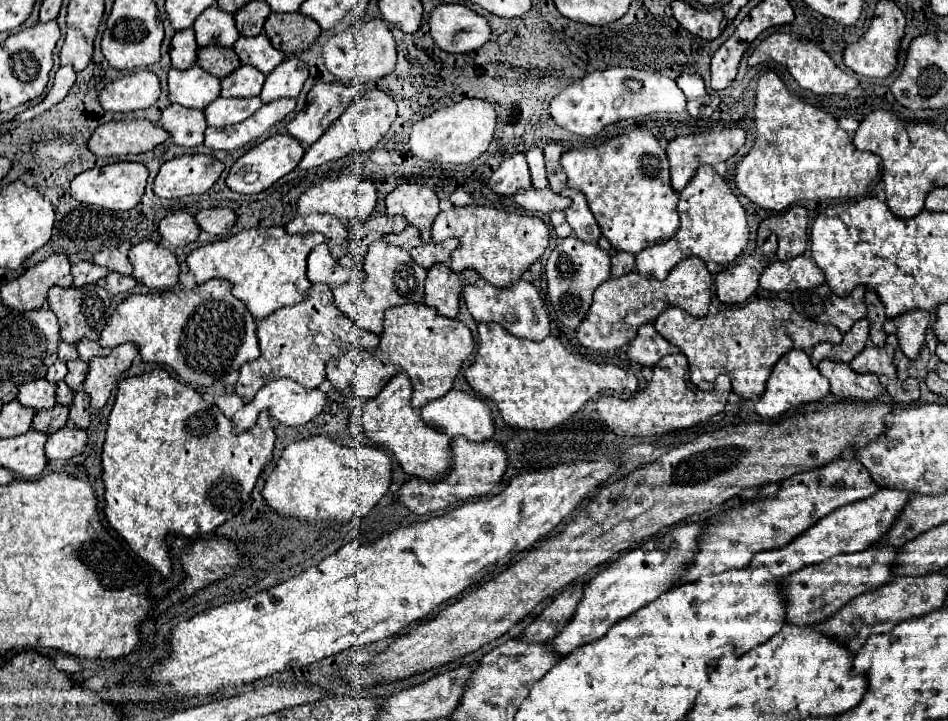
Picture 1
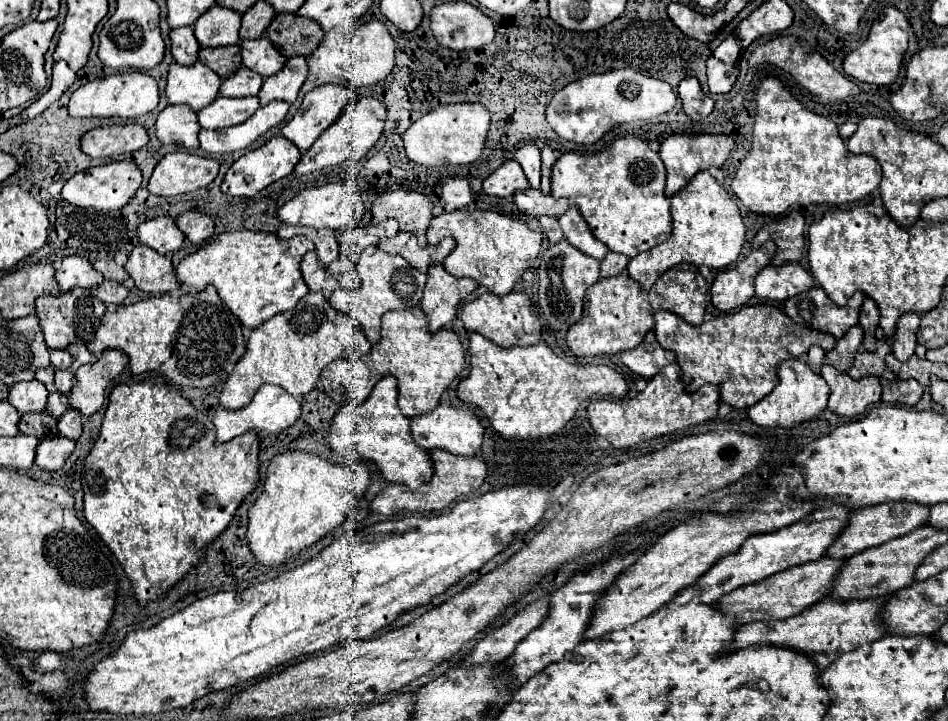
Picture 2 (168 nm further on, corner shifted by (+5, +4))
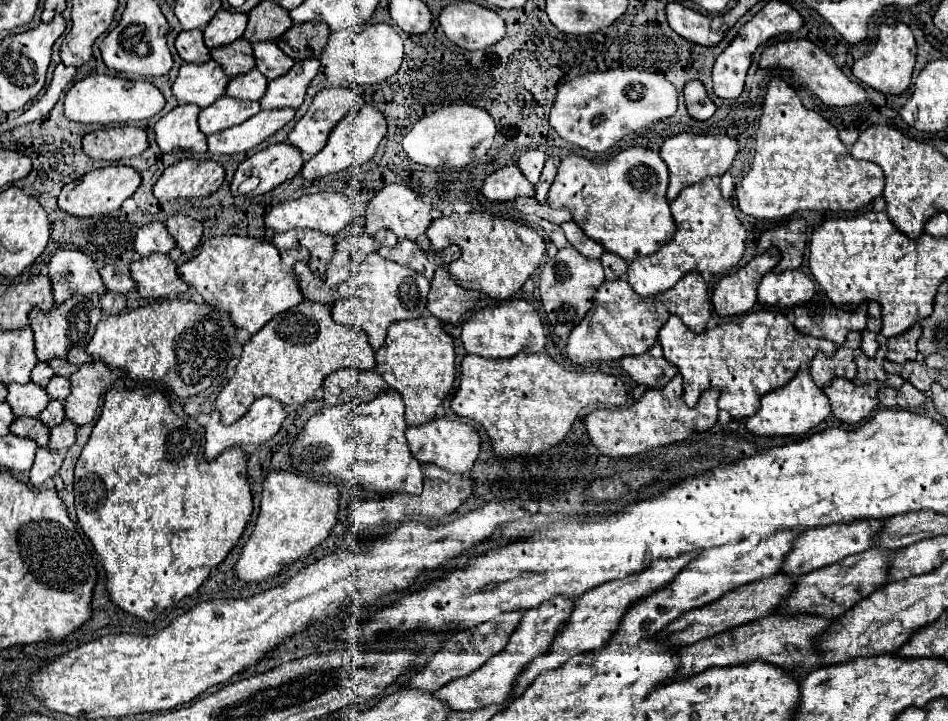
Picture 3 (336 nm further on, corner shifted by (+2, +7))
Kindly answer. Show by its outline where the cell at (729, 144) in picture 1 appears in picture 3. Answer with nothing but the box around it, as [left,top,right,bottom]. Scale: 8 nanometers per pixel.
[660,133,738,201]

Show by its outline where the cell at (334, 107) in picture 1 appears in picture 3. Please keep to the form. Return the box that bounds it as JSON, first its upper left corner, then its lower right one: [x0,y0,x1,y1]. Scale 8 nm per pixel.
[288,87,364,161]

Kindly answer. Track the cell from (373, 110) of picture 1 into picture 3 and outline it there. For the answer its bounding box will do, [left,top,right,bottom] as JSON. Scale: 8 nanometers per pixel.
[302,105,386,179]

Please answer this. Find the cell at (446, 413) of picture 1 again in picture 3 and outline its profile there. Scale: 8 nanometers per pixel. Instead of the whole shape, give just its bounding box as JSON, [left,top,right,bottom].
[406,417,480,475]

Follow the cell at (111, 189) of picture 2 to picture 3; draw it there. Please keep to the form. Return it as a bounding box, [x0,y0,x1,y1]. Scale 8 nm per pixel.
[58,165,140,217]

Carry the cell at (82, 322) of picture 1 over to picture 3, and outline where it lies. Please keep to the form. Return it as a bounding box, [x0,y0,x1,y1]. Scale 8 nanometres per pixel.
[28,297,102,363]

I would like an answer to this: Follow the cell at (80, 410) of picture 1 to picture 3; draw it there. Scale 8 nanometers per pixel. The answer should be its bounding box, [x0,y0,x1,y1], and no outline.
[48,421,76,451]

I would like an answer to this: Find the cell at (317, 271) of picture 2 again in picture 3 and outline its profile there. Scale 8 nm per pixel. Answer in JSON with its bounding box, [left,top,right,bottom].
[294,263,330,305]

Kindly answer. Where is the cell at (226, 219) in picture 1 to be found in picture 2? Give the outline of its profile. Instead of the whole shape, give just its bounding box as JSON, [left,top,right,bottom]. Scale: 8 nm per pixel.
[177,210,215,244]

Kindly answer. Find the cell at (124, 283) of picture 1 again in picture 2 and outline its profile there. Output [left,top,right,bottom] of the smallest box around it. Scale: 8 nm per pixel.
[95,280,127,304]

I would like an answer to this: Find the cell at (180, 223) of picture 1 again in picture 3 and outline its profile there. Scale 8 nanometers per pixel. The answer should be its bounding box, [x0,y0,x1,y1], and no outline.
[134,223,174,255]

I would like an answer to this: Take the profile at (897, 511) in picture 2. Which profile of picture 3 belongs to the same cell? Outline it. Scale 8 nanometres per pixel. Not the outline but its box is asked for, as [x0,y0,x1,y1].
[780,521,882,577]

